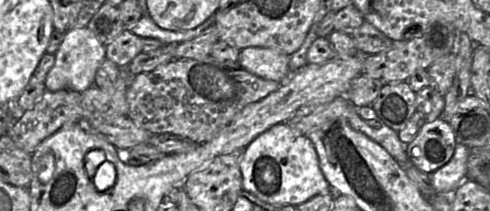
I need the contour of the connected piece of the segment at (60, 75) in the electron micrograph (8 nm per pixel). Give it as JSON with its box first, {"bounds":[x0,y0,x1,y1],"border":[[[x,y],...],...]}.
{"bounds":[45,27,105,92],"border":[[[87,27],[76,28],[64,34],[57,49],[55,62],[47,73],[45,90],[73,90],[83,92],[95,83],[95,74],[105,58],[105,45]]]}

